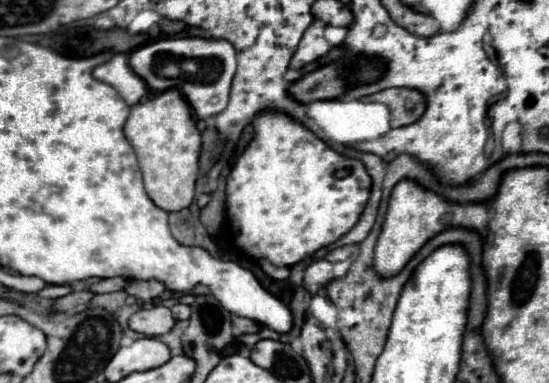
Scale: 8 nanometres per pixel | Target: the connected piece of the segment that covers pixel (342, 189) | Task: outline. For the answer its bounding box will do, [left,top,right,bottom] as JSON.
[225,108,371,266]

